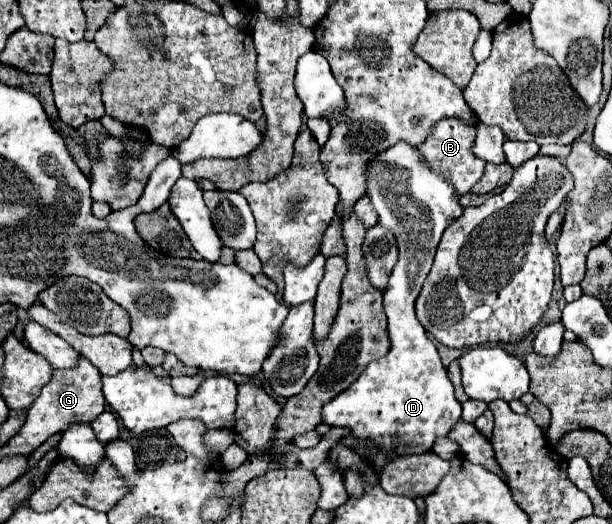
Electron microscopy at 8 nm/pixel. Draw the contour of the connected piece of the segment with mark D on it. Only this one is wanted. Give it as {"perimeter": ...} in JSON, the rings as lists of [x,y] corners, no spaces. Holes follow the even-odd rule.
{"perimeter":[[[403,140],[373,156],[367,164],[365,180],[367,196],[379,216],[379,226],[395,236],[399,248],[399,260],[383,292],[391,350],[381,360],[367,364],[363,374],[347,390],[323,404],[323,422],[349,428],[351,434],[341,444],[357,448],[377,470],[395,456],[429,452],[435,438],[447,436],[451,426],[461,418],[461,404],[453,394],[447,370],[441,364],[435,344],[415,316],[415,298],[431,270],[443,228],[463,208],[451,180],[427,164],[417,146]],[[357,440],[373,440],[383,452],[367,452],[355,444]]]}

